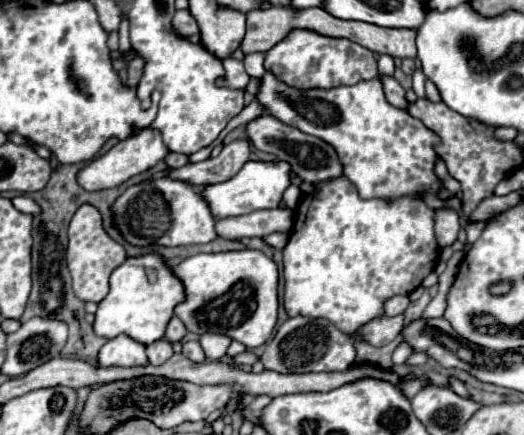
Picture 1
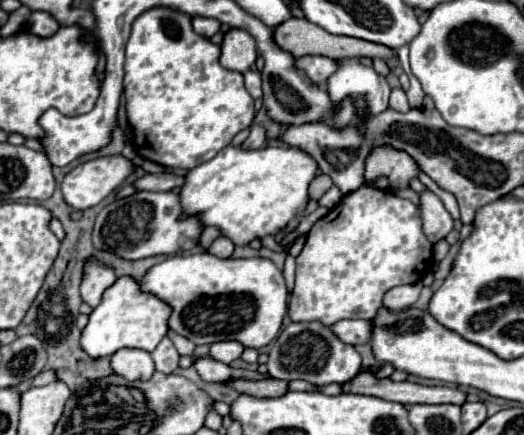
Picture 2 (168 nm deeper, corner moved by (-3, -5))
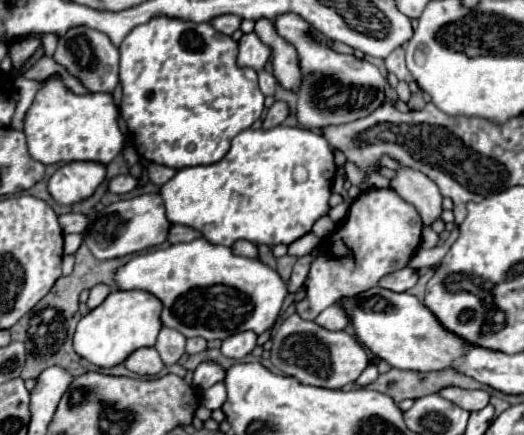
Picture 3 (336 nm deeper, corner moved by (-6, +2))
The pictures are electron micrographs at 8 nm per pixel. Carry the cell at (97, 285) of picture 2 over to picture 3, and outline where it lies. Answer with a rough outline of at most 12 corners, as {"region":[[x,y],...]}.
{"region":[[98,283],[90,289],[86,305],[98,307],[110,293],[110,287]]}

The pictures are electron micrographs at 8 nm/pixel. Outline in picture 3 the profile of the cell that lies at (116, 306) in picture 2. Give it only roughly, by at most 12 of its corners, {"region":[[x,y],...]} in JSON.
{"region":[[112,291],[80,319],[74,351],[98,367],[152,347],[162,301]]}

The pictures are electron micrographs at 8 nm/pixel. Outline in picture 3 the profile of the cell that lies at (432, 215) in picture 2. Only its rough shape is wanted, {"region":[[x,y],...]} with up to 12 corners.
{"region":[[398,169],[390,187],[430,227],[442,193],[424,173]]}

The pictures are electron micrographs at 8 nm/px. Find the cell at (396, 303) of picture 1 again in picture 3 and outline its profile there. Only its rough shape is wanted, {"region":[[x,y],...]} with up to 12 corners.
{"region":[[416,269],[382,277],[380,287],[404,293],[418,283]]}

